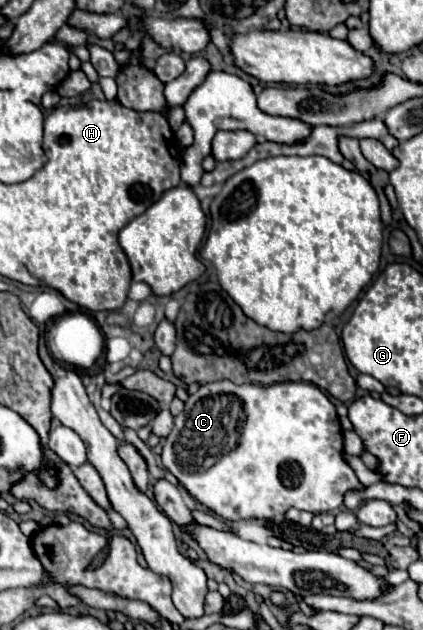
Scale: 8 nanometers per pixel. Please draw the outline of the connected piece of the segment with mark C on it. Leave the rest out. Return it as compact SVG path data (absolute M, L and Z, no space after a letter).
M220 380L200 386L174 418L174 428L164 442L162 464L198 502L226 520L270 520L288 508L300 508L312 514L334 512L344 504L346 492L364 488L344 460L344 438L336 406L326 392L308 382L262 386Z

